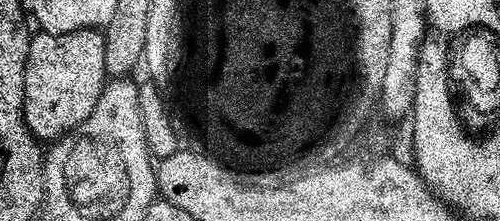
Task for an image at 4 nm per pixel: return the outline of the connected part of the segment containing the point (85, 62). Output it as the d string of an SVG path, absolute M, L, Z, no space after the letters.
M98 28L71 33L34 34L25 62L25 123L38 141L56 141L81 126L95 109L105 88L105 36Z

